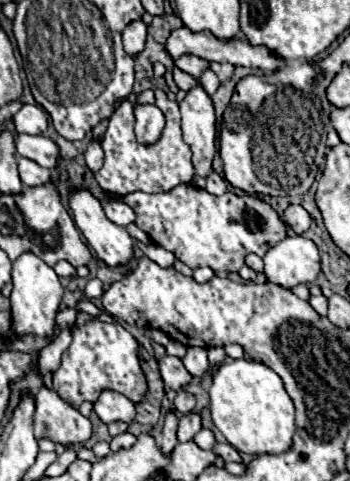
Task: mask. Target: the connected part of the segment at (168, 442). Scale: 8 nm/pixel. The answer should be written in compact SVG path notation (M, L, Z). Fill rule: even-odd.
M168 412L166 422L164 422L164 432L162 432L162 452L168 458L172 456L172 450L178 444L178 440L176 440L176 424L178 424L178 418L172 412Z

